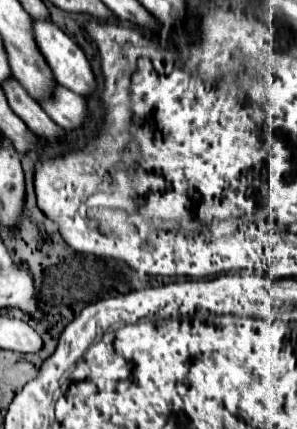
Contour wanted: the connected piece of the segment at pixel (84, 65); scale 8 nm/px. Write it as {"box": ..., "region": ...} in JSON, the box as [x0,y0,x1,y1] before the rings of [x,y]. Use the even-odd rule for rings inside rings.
{"box":[33,21,97,97],"region":[[[33,21],[33,31],[57,83],[91,97],[97,91],[97,81],[85,53],[53,23]]]}

